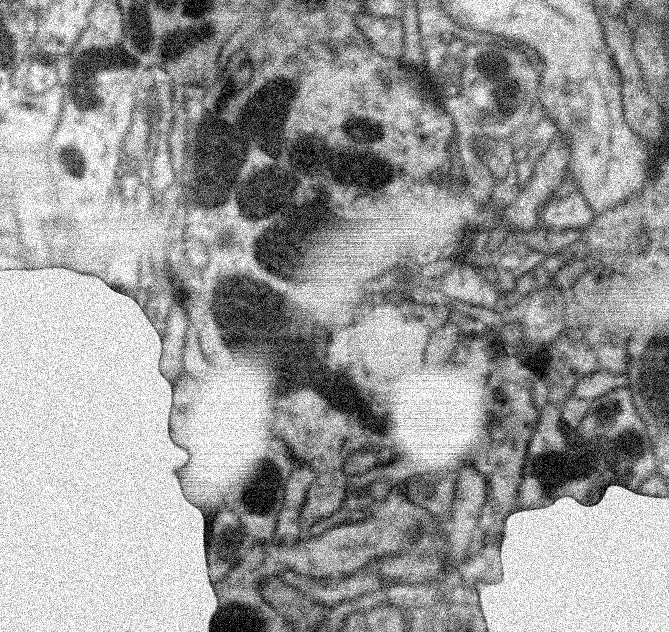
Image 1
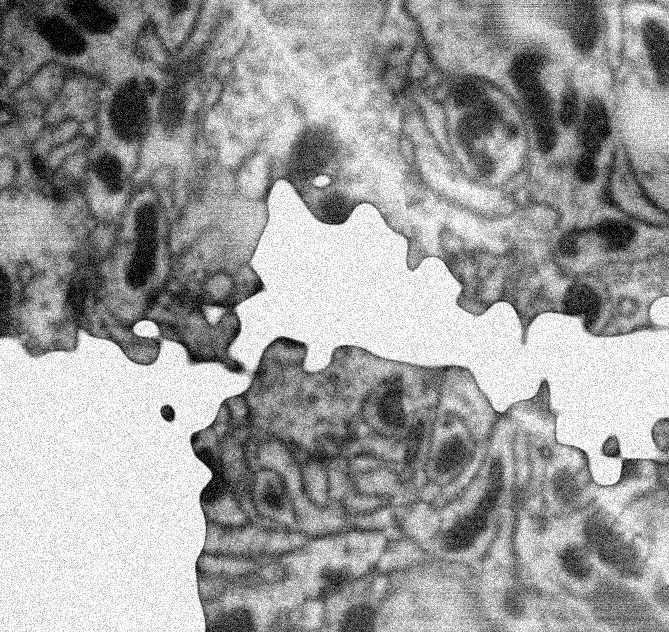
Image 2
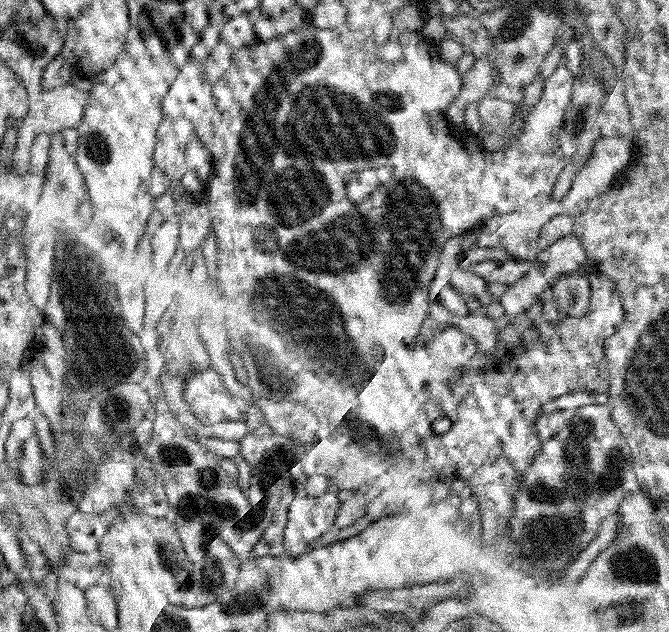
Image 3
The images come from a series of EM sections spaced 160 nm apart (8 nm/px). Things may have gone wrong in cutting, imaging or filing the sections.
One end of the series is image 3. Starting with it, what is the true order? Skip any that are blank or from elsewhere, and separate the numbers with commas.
3, 1, 2

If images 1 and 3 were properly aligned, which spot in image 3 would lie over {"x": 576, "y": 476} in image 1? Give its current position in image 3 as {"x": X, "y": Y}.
{"x": 587, "y": 514}

